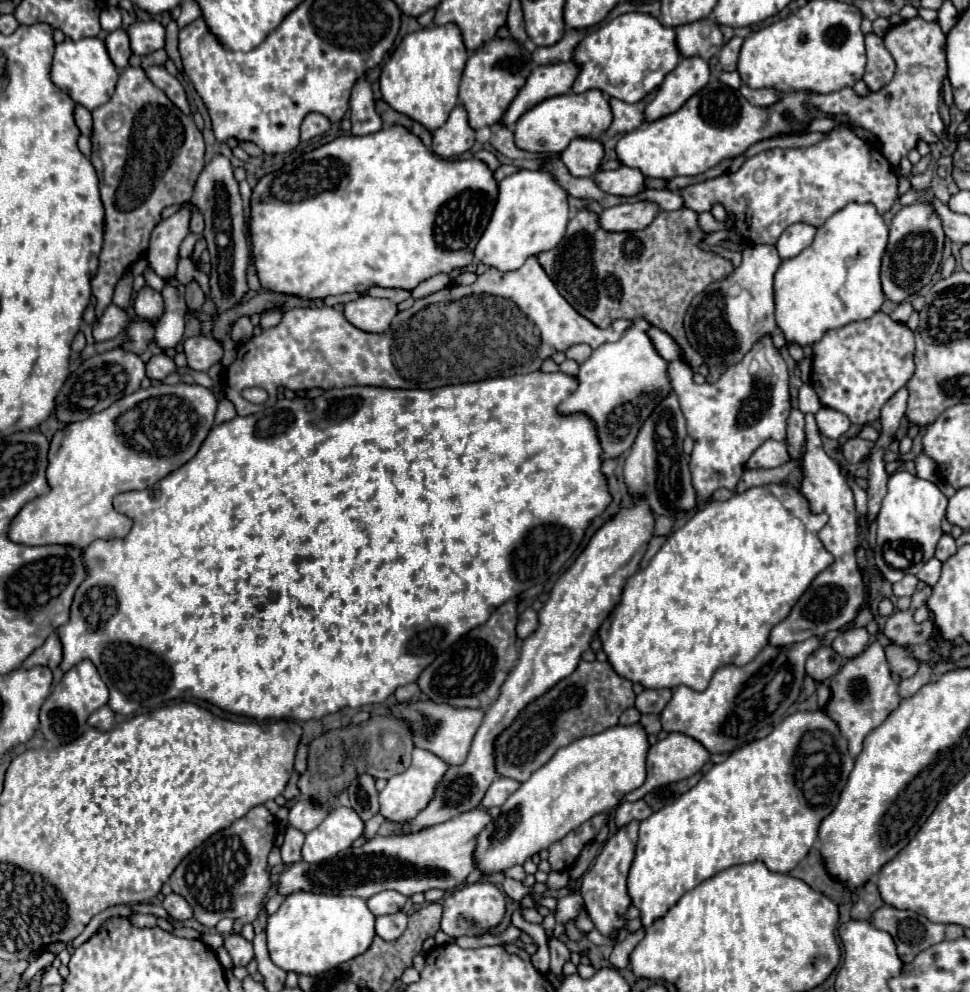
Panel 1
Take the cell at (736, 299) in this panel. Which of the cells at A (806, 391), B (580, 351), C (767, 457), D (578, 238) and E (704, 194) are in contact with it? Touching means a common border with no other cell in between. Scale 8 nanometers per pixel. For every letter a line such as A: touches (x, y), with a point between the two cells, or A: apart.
A: apart
B: apart
C: apart
D: touches (687, 310)
E: touches (761, 242)

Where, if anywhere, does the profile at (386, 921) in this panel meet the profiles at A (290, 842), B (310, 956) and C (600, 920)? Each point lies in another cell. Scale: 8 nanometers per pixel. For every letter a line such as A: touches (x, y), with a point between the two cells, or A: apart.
A: apart
B: touches (374, 926)
C: apart

